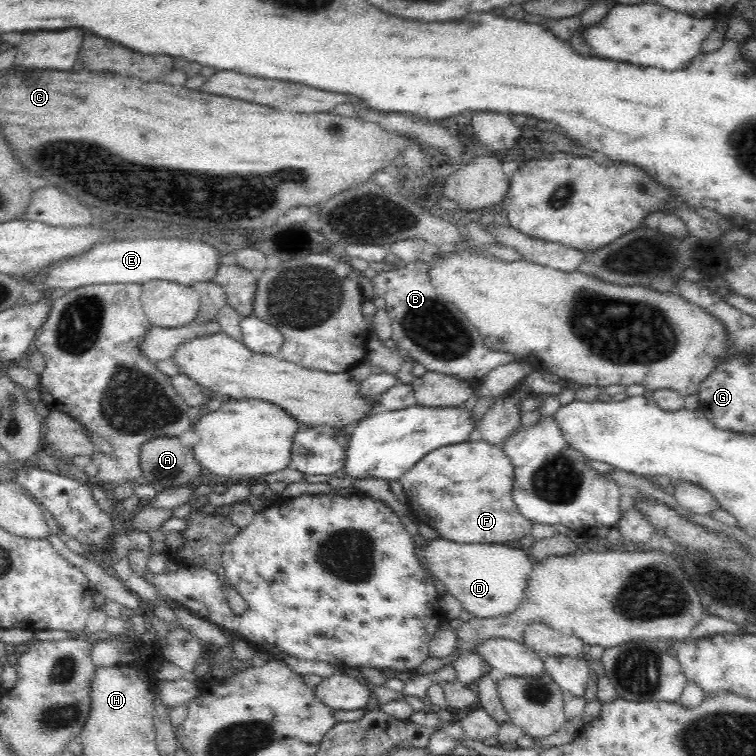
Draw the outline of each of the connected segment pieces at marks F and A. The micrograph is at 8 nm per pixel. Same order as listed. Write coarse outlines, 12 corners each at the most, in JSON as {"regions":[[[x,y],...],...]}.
{"regions":[[[502,446],[440,447],[399,481],[452,542],[530,534]],[[178,437],[138,450],[145,484],[157,491],[197,481],[203,470]]]}

